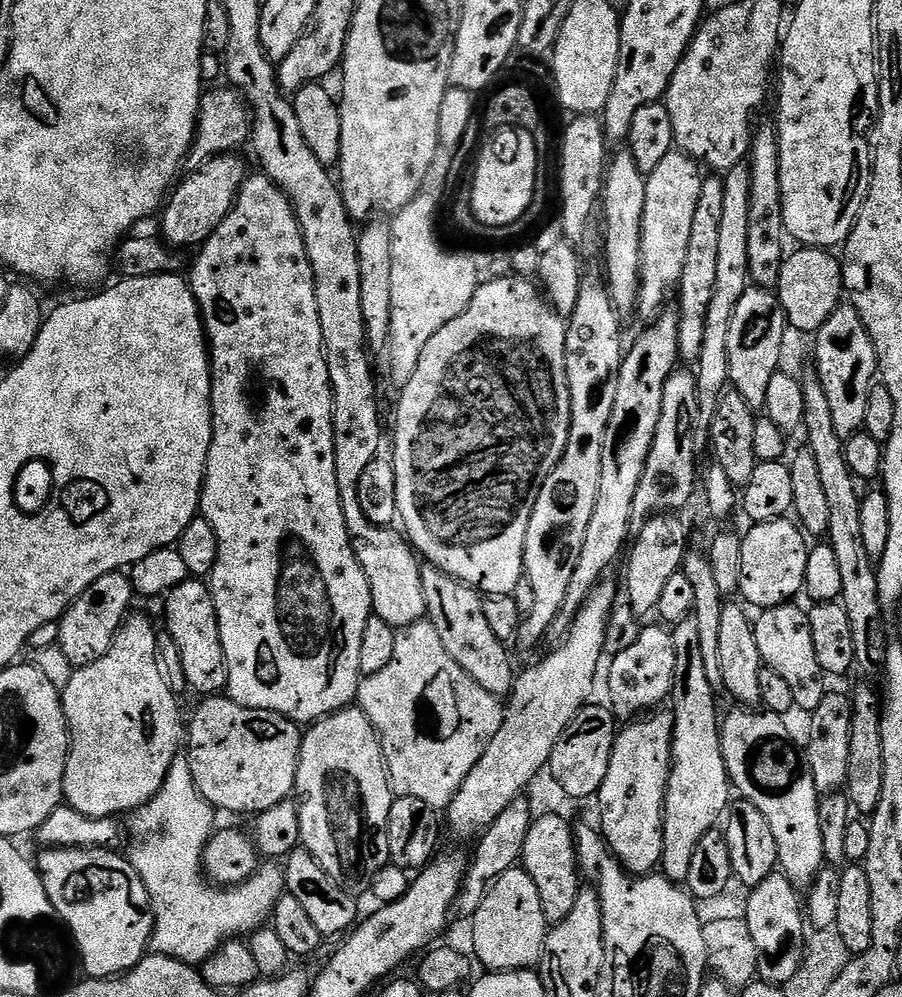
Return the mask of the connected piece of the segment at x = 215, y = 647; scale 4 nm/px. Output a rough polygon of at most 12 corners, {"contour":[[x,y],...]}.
{"contour":[[183,580],[163,604],[189,689],[228,687],[211,587]]}

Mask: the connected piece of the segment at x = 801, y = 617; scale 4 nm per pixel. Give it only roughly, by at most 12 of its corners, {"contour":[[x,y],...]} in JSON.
{"contour":[[763,609],[754,627],[763,667],[789,684],[799,711],[818,710],[826,677],[808,612]]}

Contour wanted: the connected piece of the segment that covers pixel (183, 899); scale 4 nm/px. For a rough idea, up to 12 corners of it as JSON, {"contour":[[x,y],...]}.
{"contour":[[177,758],[126,820],[151,951],[203,966],[286,892],[261,867],[206,879],[214,809]]}

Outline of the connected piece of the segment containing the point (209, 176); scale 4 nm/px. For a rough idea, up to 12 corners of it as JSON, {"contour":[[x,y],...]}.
{"contour":[[211,157],[175,185],[162,236],[195,249],[236,203],[250,169]]}

